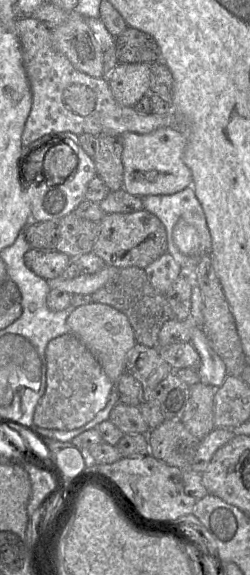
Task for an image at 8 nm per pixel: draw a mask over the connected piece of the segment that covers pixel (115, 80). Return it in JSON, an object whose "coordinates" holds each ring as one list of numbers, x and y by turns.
{"coordinates":[[119,63,106,76,112,93,123,106,133,107,150,93,151,64]]}

